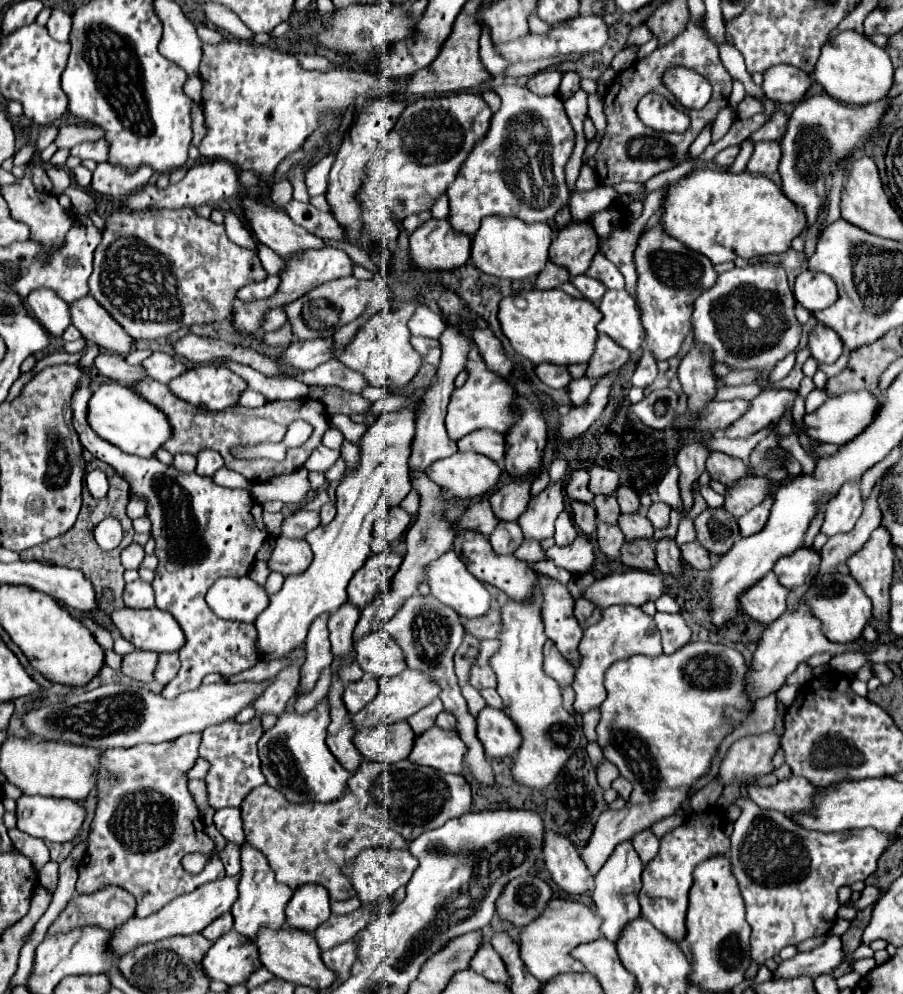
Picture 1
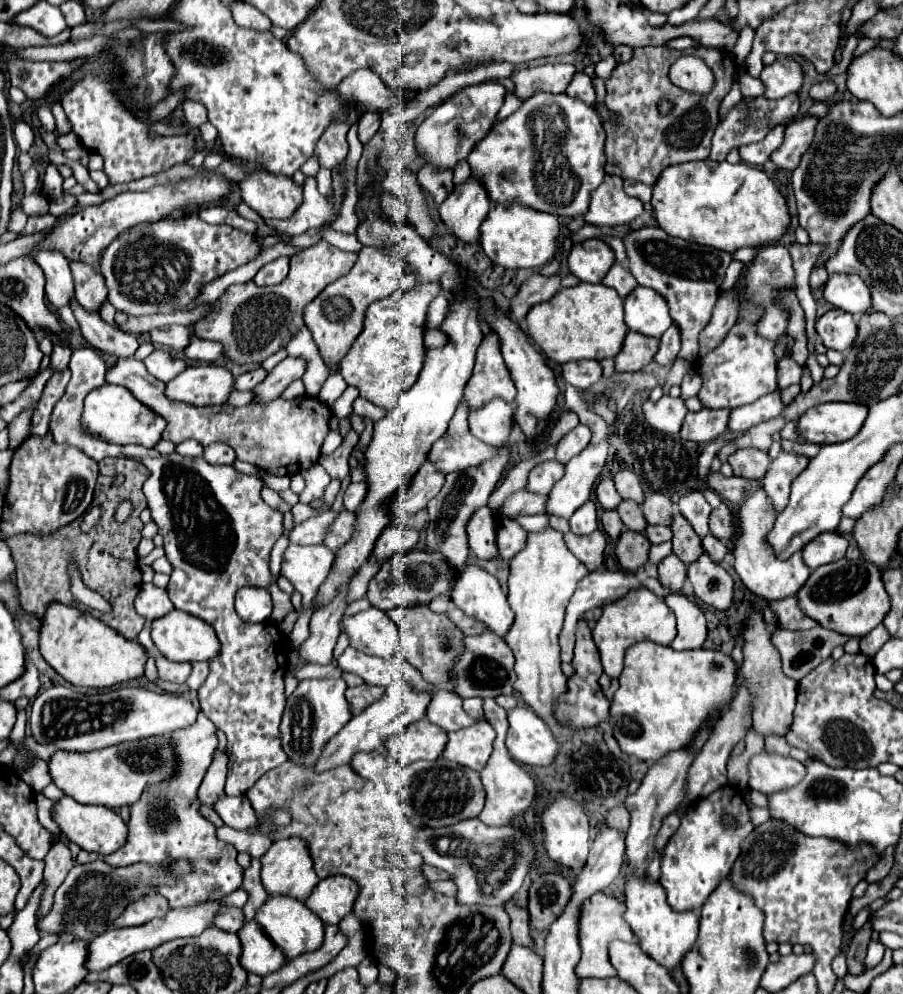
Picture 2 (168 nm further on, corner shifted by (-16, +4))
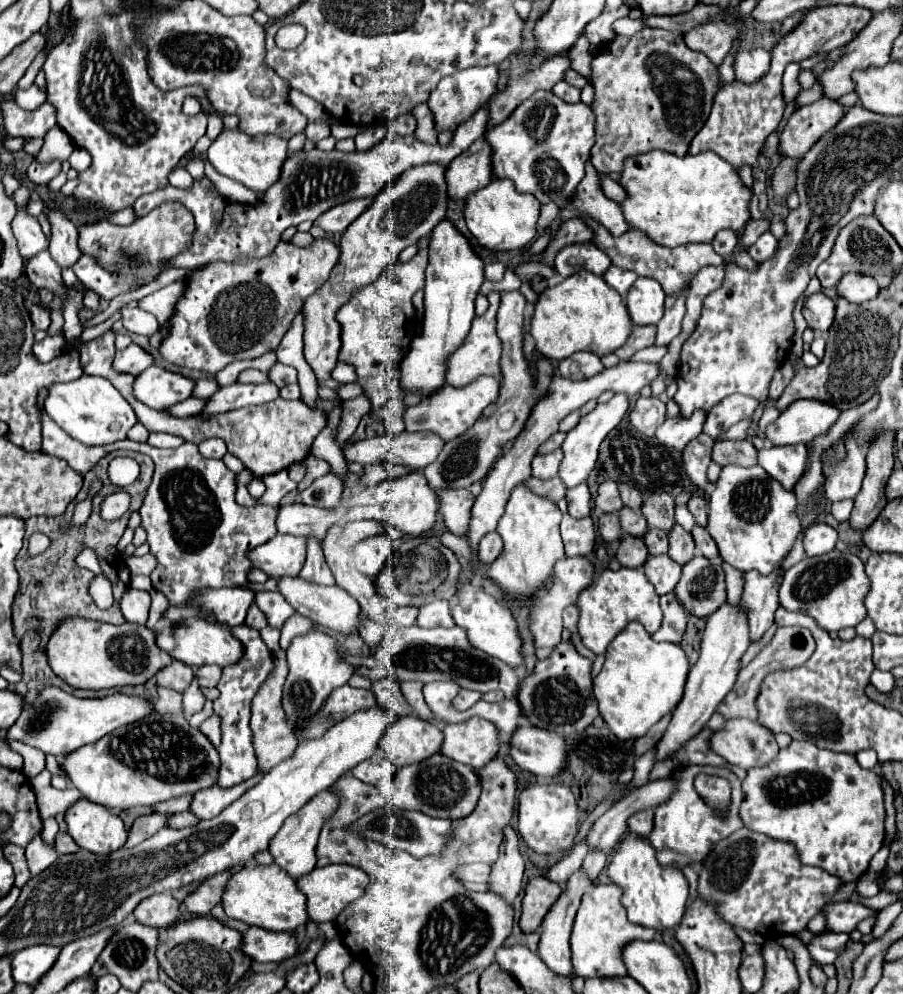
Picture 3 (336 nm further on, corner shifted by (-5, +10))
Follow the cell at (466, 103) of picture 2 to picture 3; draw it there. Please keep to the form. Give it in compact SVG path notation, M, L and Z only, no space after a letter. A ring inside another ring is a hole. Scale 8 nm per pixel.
M485 66L485 68L469 68L461 70L453 76L447 76L439 82L439 86L429 96L429 108L433 112L435 130L437 132L455 132L457 126L465 120L469 120L481 106L489 102L489 98L497 92L497 80L499 70L497 66Z

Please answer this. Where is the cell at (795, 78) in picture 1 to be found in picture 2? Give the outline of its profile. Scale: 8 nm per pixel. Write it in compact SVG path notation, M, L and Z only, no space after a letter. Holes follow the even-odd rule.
M778 58L774 64L762 68L760 80L764 84L764 98L782 98L800 90L802 68L790 58Z

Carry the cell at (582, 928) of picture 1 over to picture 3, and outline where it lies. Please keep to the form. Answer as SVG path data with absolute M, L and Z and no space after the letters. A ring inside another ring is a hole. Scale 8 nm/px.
M599 884L583 896L570 937L571 961L577 976L583 978L625 976L627 972L621 962L623 946L633 940L653 940L657 936L655 930L631 924L625 918L625 908L621 906L619 898L621 898L621 890L615 884L607 884L607 886Z

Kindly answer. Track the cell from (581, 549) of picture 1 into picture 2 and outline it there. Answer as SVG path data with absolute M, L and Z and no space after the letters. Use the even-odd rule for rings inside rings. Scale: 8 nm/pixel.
M600 530L588 534L588 536L576 536L574 532L566 532L564 540L566 540L566 546L580 558L580 562L588 570L596 570L604 564L606 538Z

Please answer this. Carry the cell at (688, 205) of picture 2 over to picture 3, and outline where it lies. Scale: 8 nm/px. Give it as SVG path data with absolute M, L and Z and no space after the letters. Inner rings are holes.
M653 150L651 154L639 154L625 162L625 170L621 172L621 186L627 190L629 198L621 204L625 220L629 226L643 230L655 242L663 246L681 246L689 242L711 242L721 230L741 230L751 220L751 198L753 190L743 184L737 170L719 158L713 152L697 154L697 156L675 156L671 152Z

